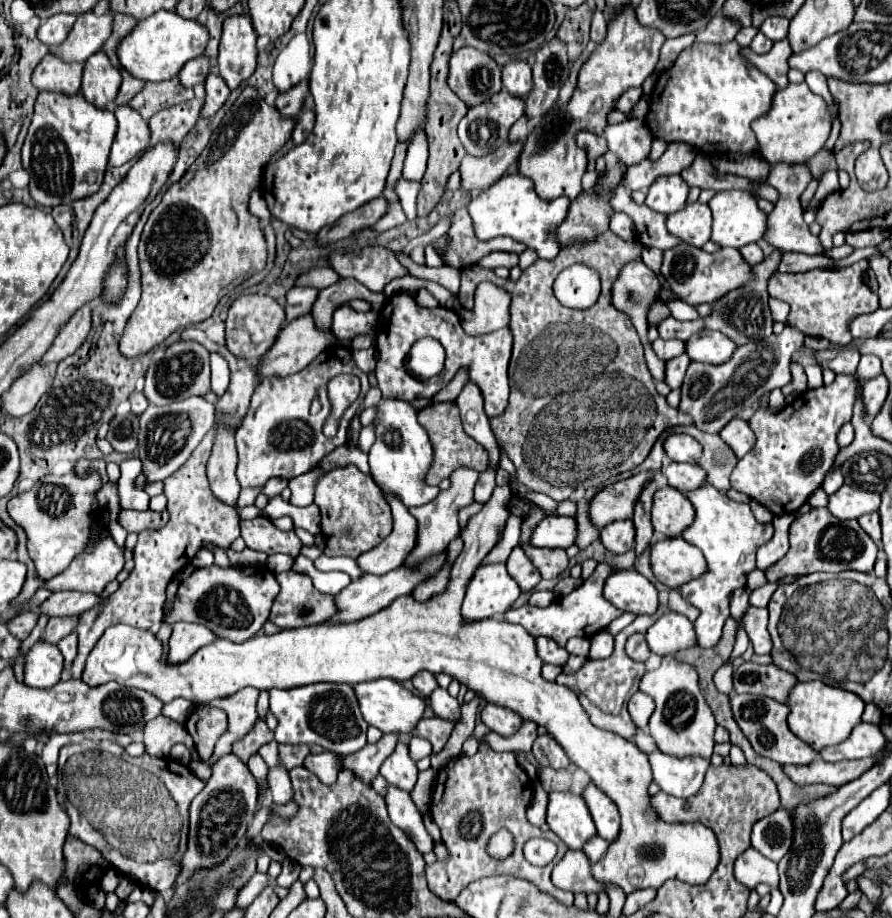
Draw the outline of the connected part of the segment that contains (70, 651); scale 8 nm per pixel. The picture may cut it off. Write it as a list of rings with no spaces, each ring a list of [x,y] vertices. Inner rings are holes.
[[[77,631],[69,633],[69,637],[63,637],[59,643],[57,643],[59,651],[63,653],[65,657],[65,667],[71,667],[75,655],[77,655]]]

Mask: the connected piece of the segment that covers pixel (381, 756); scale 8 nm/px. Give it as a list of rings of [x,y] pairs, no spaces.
[[[395,733],[383,735],[373,747],[365,745],[357,753],[341,757],[339,759],[339,767],[341,769],[349,769],[355,777],[365,781],[365,785],[371,785],[373,779],[379,775],[381,763],[393,753],[397,741],[399,741],[399,735],[395,735]]]

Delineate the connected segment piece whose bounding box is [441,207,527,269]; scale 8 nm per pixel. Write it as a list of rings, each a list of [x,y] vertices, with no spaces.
[[[461,207],[453,213],[451,219],[451,227],[447,231],[449,237],[449,245],[445,245],[441,249],[443,259],[447,261],[447,265],[451,267],[469,267],[475,265],[481,257],[493,253],[493,251],[507,251],[507,253],[517,253],[521,255],[527,247],[509,239],[509,237],[497,237],[491,241],[479,241],[473,233],[473,225],[471,225],[471,217],[467,215],[467,209]]]

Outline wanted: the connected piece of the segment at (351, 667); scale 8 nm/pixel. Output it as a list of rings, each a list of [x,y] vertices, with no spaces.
[[[495,487],[485,507],[469,519],[461,531],[465,547],[453,565],[449,587],[431,601],[417,603],[411,595],[403,595],[379,613],[353,623],[283,629],[277,635],[257,633],[241,645],[231,643],[229,639],[215,639],[181,665],[161,663],[163,649],[151,631],[113,625],[105,629],[89,653],[81,679],[87,685],[117,681],[125,687],[143,689],[163,703],[169,703],[175,697],[189,699],[191,703],[205,703],[215,697],[233,695],[247,685],[267,691],[273,687],[291,689],[319,681],[355,685],[379,677],[405,681],[423,669],[431,673],[443,671],[475,693],[481,693],[489,703],[513,709],[523,719],[545,727],[565,749],[567,757],[587,771],[591,781],[615,801],[621,813],[621,833],[609,845],[605,857],[591,867],[591,873],[599,883],[617,885],[625,893],[645,887],[657,889],[667,879],[681,879],[691,885],[705,883],[719,863],[715,833],[701,823],[665,823],[655,815],[649,807],[647,793],[651,783],[647,755],[633,741],[625,741],[615,733],[595,727],[569,687],[547,681],[541,675],[543,661],[539,659],[535,639],[527,629],[499,619],[485,619],[473,625],[461,621],[465,587],[479,561],[497,543],[497,533],[507,521],[509,501],[511,487]]]

